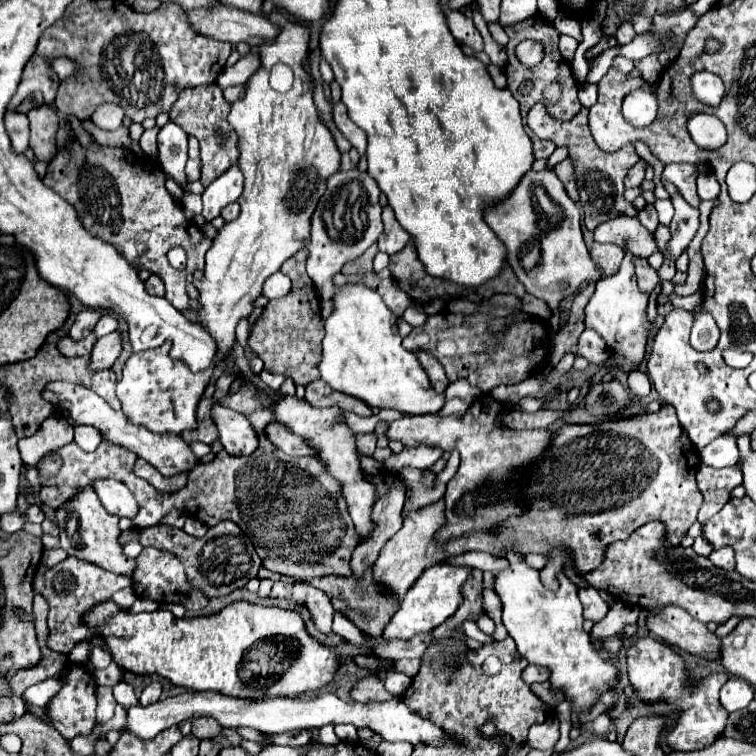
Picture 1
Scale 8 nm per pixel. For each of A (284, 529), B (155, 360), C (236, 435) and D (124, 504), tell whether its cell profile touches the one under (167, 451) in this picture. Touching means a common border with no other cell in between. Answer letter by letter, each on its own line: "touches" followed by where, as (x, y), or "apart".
A: touches (121, 446)
B: touches (147, 428)
C: apart
D: apart

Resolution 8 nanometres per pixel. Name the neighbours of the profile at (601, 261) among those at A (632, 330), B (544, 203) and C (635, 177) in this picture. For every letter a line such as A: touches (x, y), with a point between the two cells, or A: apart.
A: touches (618, 268)
B: touches (595, 263)
C: apart

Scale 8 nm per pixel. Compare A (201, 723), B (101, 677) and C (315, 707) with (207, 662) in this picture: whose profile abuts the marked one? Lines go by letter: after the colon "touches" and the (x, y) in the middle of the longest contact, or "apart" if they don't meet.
A: apart
B: touches (118, 664)
C: touches (259, 699)

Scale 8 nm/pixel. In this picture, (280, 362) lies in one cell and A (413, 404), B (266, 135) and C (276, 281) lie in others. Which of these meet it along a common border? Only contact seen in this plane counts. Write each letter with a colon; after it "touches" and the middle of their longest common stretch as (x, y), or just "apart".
A: touches (322, 348)
B: touches (288, 258)
C: touches (290, 285)

